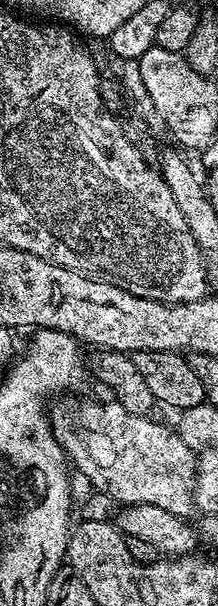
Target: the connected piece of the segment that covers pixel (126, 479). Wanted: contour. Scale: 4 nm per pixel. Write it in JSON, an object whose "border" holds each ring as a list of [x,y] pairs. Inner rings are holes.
{"border":[[[59,397],[50,404],[49,418],[51,420],[51,431],[55,434],[55,439],[62,445],[63,452],[66,453],[68,460],[92,483],[94,490],[101,494],[107,494],[115,500],[116,504],[141,504],[160,506],[161,509],[168,510],[177,516],[187,517],[190,511],[196,510],[195,505],[195,480],[197,478],[197,455],[194,450],[191,450],[189,445],[185,443],[179,436],[174,426],[166,427],[163,423],[158,423],[155,417],[148,417],[146,415],[134,415],[129,413],[129,409],[125,409],[120,403],[114,401],[106,401],[107,403],[98,403],[95,399],[67,399],[71,397]]]}

